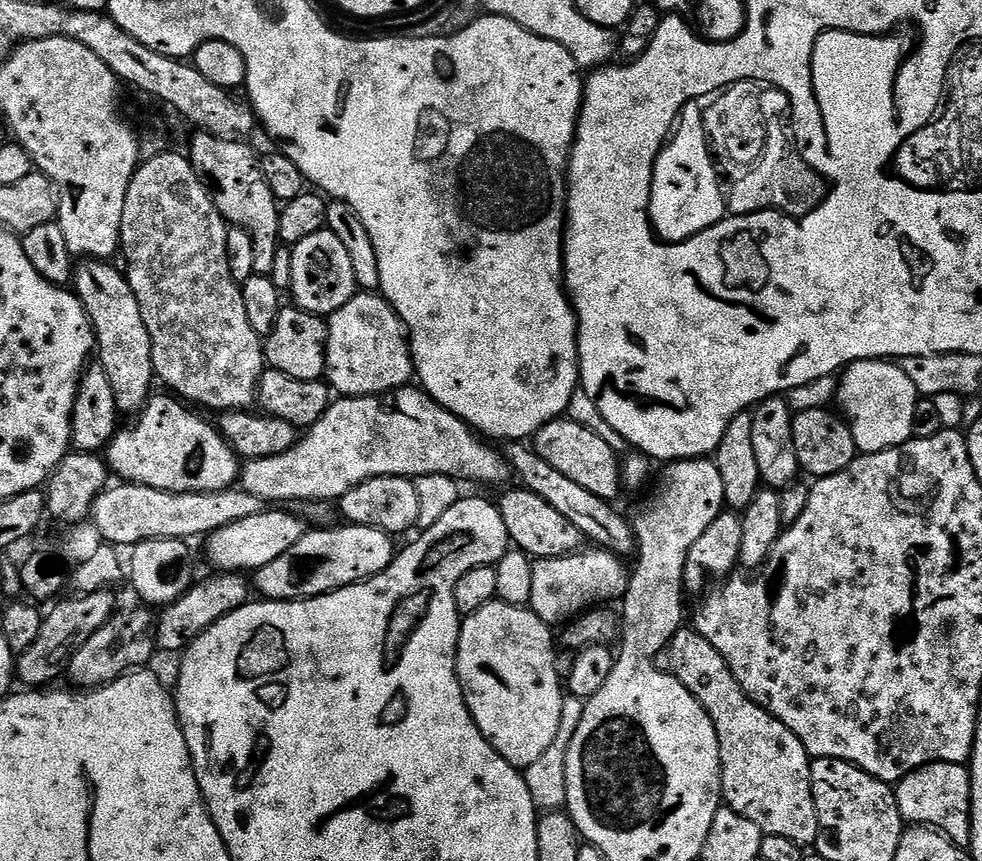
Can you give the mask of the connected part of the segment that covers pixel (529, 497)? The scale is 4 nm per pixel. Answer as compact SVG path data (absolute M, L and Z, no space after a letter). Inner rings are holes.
M523 486L515 487L516 488L509 487L507 490L504 490L509 490L509 492L504 492L501 494L500 500L498 499L498 507L502 516L502 522L506 524L509 541L511 541L511 543L515 545L517 549L524 552L529 558L535 558L536 560L549 560L550 558L558 558L559 556L571 556L572 553L581 551L582 545L585 543L585 539L583 534L578 530L578 526L573 526L573 524L571 524L571 522L567 520L563 514L558 514L558 510L554 510L554 506L550 506L550 502L542 502L542 498L540 498L538 494L528 491L528 489Z

